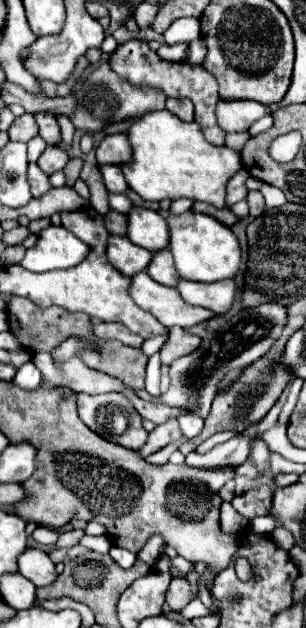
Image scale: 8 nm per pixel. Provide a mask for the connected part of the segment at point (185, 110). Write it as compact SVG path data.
M168 98L168 100L166 100L166 108L168 108L174 116L178 116L180 120L184 120L184 122L192 122L192 120L194 120L194 104L192 104L192 100L188 100L188 98L184 98L184 100Z

